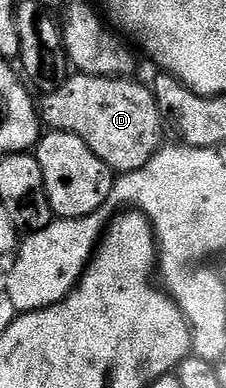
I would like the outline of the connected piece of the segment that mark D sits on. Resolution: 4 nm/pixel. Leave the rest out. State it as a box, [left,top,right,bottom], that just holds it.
[41,73,165,174]

